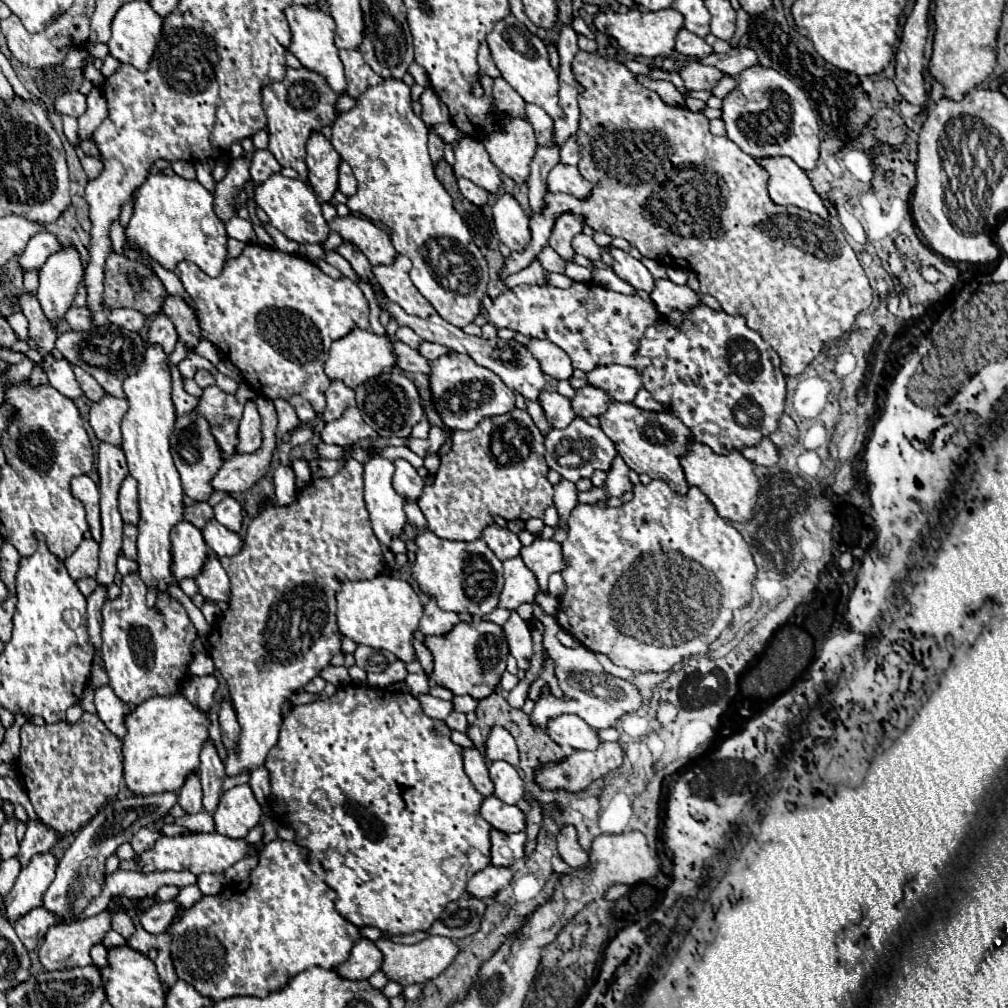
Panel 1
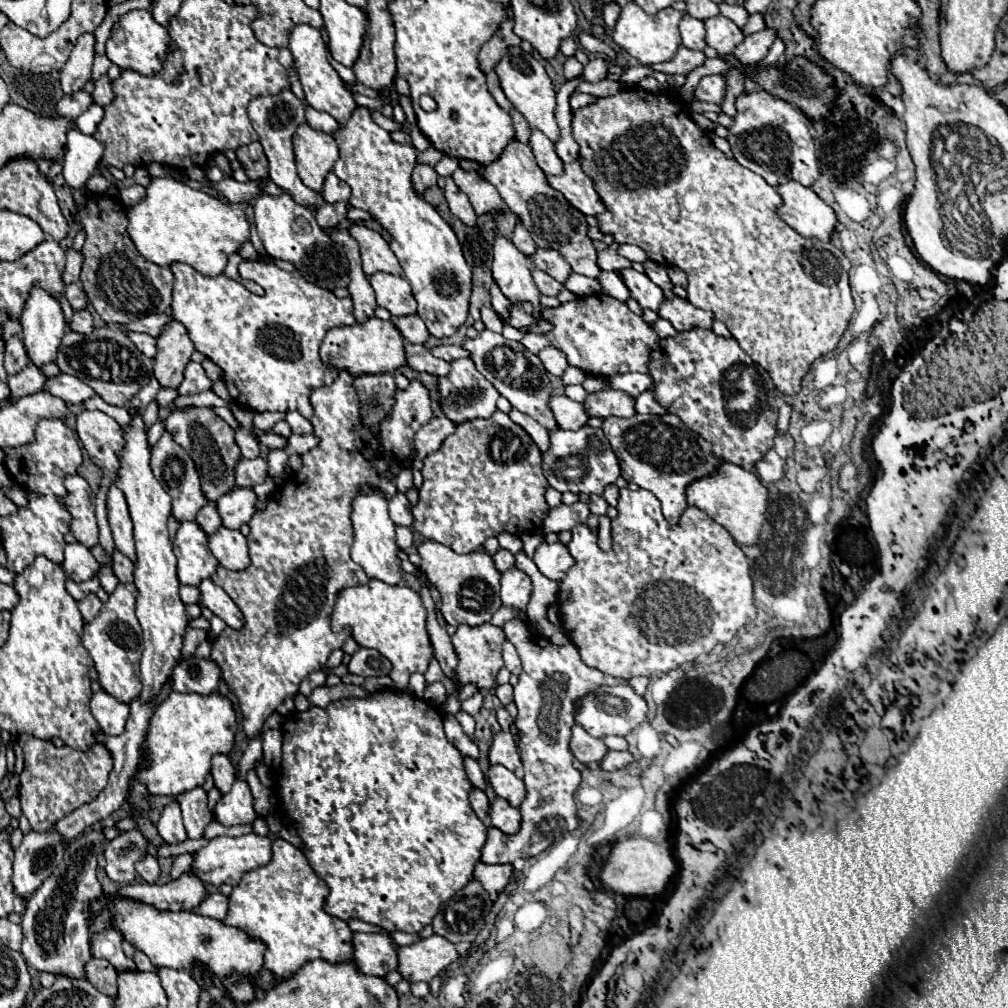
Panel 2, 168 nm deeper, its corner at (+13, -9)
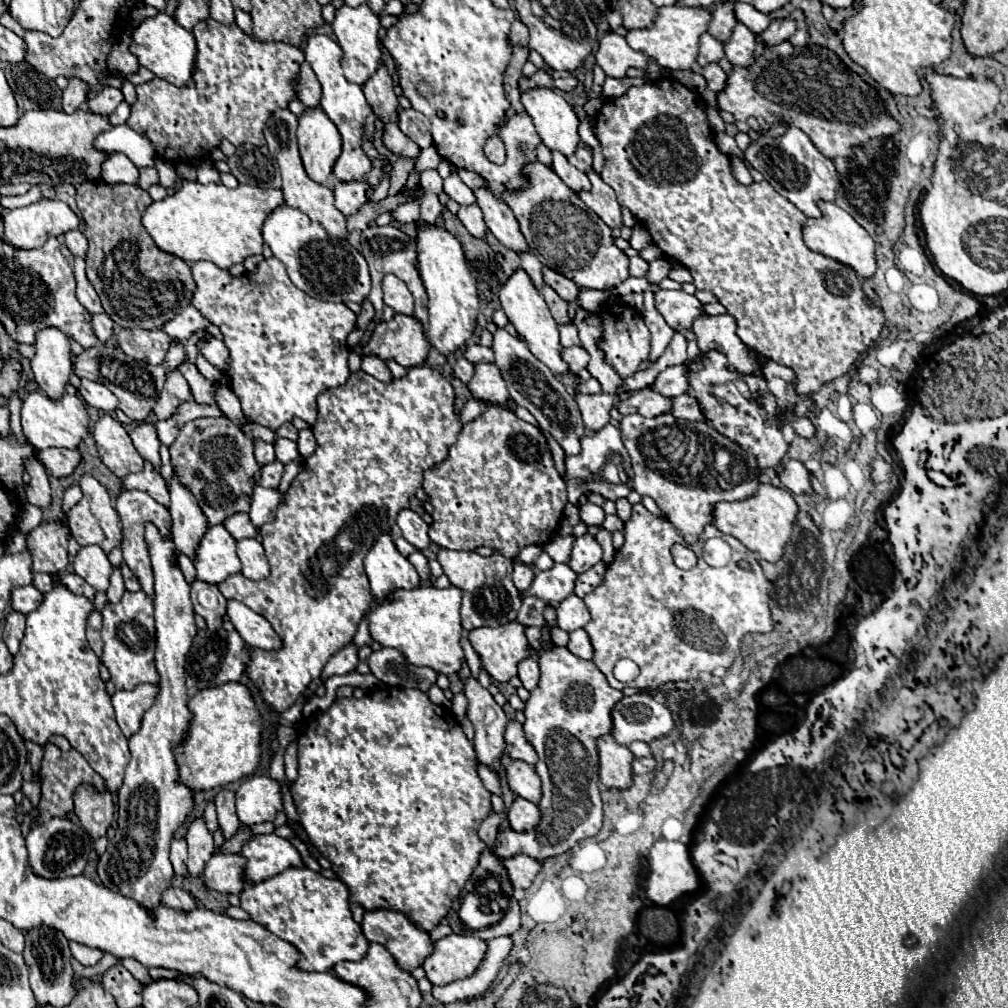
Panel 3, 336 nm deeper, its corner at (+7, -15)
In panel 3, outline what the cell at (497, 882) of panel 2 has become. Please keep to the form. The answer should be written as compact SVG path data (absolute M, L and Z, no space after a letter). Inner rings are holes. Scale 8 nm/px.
M516 854L512 858L504 860L506 868L508 868L508 876L514 888L530 888L532 880L536 878L536 874L542 870L542 862L526 856L526 854Z

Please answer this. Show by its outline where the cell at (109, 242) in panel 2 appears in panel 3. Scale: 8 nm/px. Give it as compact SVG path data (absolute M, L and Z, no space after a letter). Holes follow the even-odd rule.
M84 182L78 186L76 202L84 220L84 236L90 242L86 274L98 292L106 314L122 328L162 328L194 294L190 264L174 254L160 250L144 230L140 218L154 202L136 184Z

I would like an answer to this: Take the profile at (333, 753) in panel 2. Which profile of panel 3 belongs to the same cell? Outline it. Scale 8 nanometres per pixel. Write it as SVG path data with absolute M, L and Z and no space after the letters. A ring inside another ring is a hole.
M392 688L392 690L376 690L366 694L364 698L342 698L336 700L326 714L320 714L314 720L308 720L298 738L298 778L292 782L290 792L294 798L294 806L300 814L302 828L306 830L310 842L332 862L332 870L338 874L342 882L350 888L350 904L360 904L366 910L370 908L394 908L398 912L410 914L410 918L426 930L432 930L450 910L454 898L458 898L466 880L472 876L478 866L478 858L486 848L482 840L478 840L478 826L482 820L490 816L492 810L492 794L484 788L478 776L478 760L474 756L472 742L464 736L456 716L452 710L434 704L424 692L408 690L408 688Z

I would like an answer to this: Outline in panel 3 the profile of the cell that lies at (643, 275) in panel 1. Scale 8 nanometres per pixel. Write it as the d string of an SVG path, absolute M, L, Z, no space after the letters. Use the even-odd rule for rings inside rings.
M660 290L656 292L656 306L664 320L678 332L692 330L692 322L704 314L704 304L686 294L684 290Z

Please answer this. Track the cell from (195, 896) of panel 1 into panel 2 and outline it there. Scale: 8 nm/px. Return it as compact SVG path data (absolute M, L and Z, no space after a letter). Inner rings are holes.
M220 892L216 894L208 894L200 906L196 906L192 910L194 914L200 914L200 916L208 916L208 918L216 918L216 920L222 920L224 914L228 912L228 898Z

